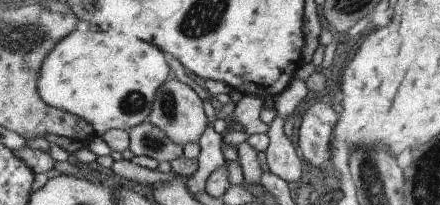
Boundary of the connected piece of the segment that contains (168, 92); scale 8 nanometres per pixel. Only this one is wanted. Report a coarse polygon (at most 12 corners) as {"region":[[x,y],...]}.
{"region":[[172,76],[147,120],[173,143],[198,143],[209,125],[195,91]]}

